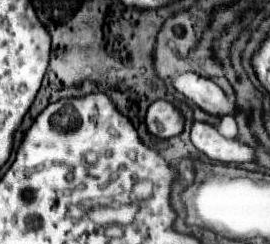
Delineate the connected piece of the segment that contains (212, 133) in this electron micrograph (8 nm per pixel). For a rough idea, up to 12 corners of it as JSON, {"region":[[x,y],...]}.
{"region":[[193,121],[191,143],[213,161],[253,161],[253,149]]}

